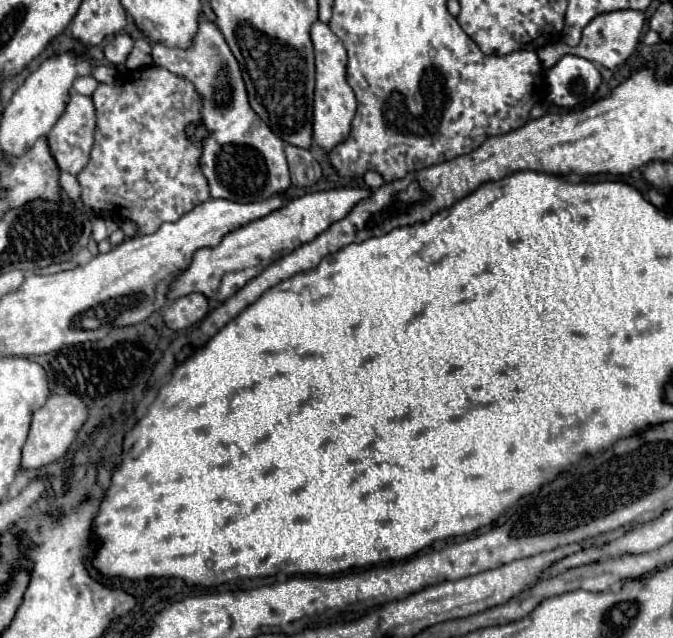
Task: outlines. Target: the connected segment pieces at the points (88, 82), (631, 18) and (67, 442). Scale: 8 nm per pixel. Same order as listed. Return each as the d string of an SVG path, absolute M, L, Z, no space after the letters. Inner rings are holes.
M82 76L82 78L76 78L76 82L74 82L74 90L84 96L92 96L96 86L98 86L98 82L92 76Z
M618 10L618 12L600 14L582 30L582 40L576 48L572 48L572 52L580 54L582 58L588 58L590 62L602 64L608 70L614 70L634 52L644 28L644 18L646 18L644 12L638 10Z
M52 394L46 400L46 404L32 416L30 434L22 450L22 468L38 470L56 460L62 460L68 448L74 444L78 430L84 426L86 420L88 420L88 406L84 404L82 398L78 398L76 394L64 394L64 396Z

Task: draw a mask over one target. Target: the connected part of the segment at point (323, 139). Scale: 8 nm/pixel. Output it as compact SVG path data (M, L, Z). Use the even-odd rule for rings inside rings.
M316 20L310 28L316 52L316 90L314 90L314 142L328 152L350 134L350 122L356 112L356 98L346 82L346 50L328 24Z

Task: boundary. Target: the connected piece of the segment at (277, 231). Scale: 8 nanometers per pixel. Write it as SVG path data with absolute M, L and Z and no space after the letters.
M334 188L324 192L312 192L286 202L286 206L270 212L268 216L254 220L230 234L216 248L204 248L194 254L194 260L188 270L184 270L178 280L172 284L168 294L170 300L176 300L184 294L200 292L208 300L224 302L232 294L236 294L248 280L260 274L268 264L286 256L294 248L310 242L318 234L322 234L332 222L344 218L358 202L366 200L372 192L366 188Z

